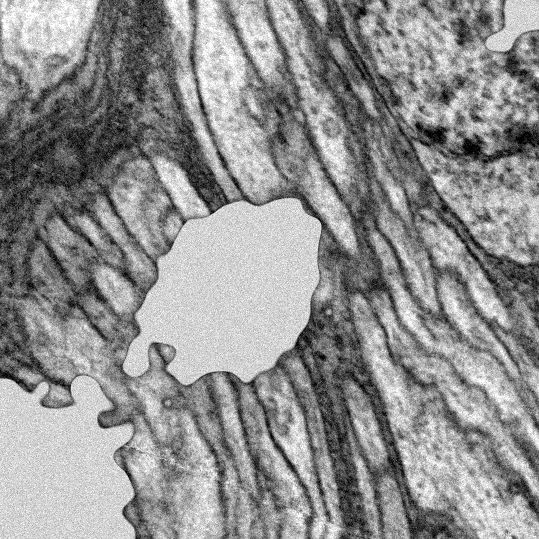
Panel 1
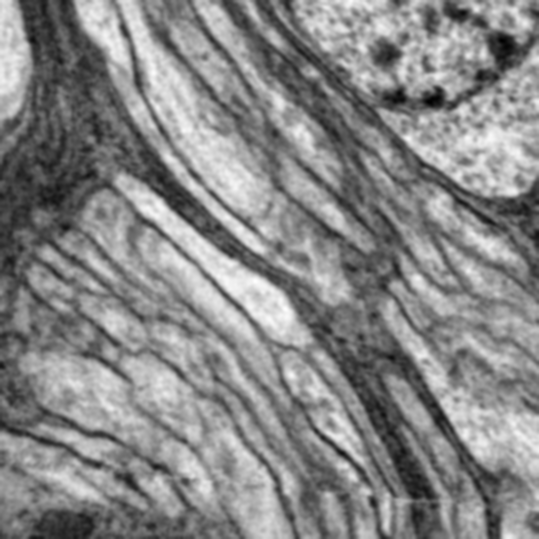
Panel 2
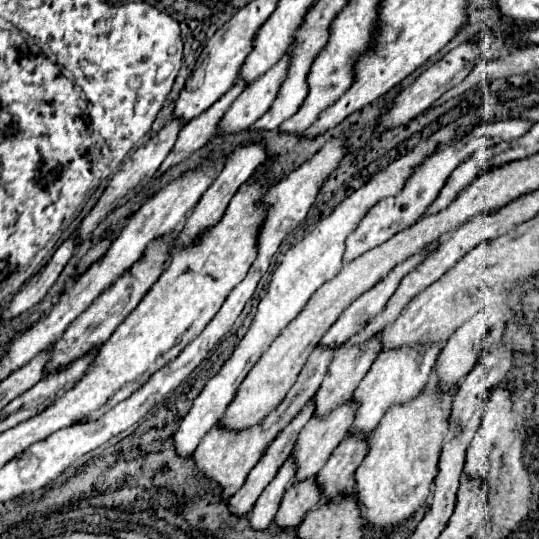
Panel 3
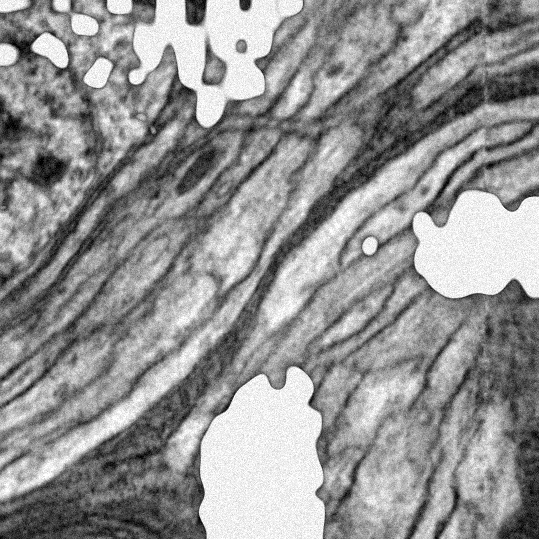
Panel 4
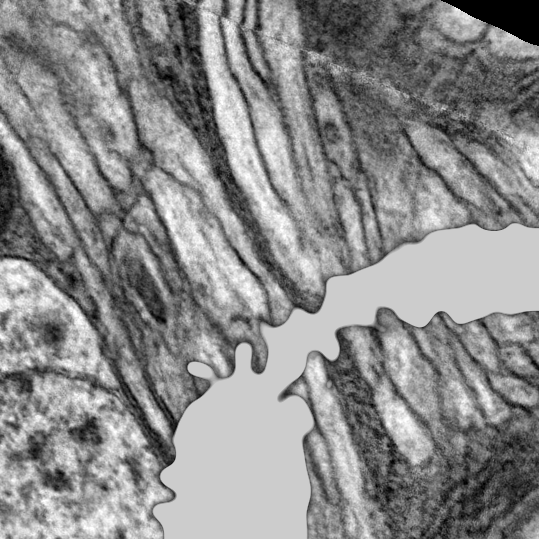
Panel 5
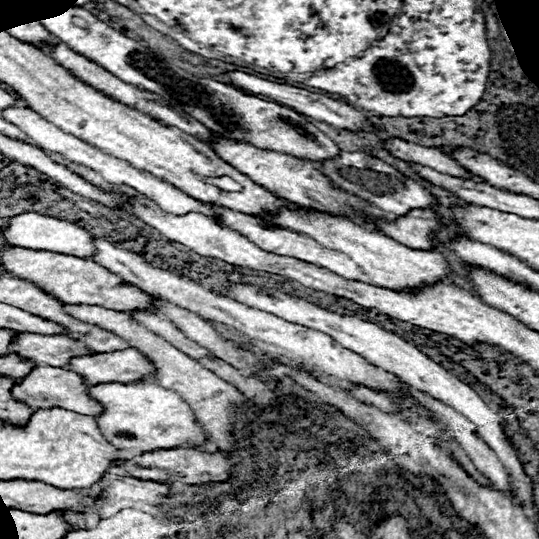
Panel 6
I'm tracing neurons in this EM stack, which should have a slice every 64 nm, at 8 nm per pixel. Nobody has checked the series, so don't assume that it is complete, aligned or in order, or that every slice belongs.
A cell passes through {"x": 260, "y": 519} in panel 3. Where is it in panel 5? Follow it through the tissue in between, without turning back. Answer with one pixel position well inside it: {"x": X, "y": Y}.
{"x": 518, "y": 390}

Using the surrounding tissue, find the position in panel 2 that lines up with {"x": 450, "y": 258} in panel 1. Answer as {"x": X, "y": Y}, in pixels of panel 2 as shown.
{"x": 440, "y": 211}

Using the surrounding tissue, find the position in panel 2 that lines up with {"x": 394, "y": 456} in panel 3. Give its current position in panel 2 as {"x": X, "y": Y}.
{"x": 72, "y": 376}

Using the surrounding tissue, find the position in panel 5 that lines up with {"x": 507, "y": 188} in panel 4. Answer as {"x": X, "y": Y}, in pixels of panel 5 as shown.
{"x": 286, "y": 19}

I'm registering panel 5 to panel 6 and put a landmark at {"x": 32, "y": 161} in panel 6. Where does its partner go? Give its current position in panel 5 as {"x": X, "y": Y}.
{"x": 375, "y": 508}

